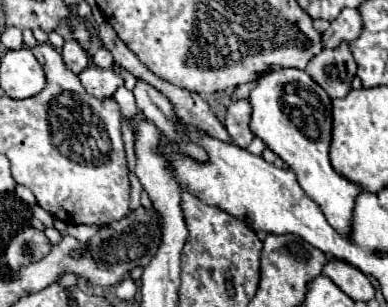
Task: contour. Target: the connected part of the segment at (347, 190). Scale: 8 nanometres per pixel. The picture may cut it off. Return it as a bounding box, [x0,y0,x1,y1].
[249,69,361,235]

